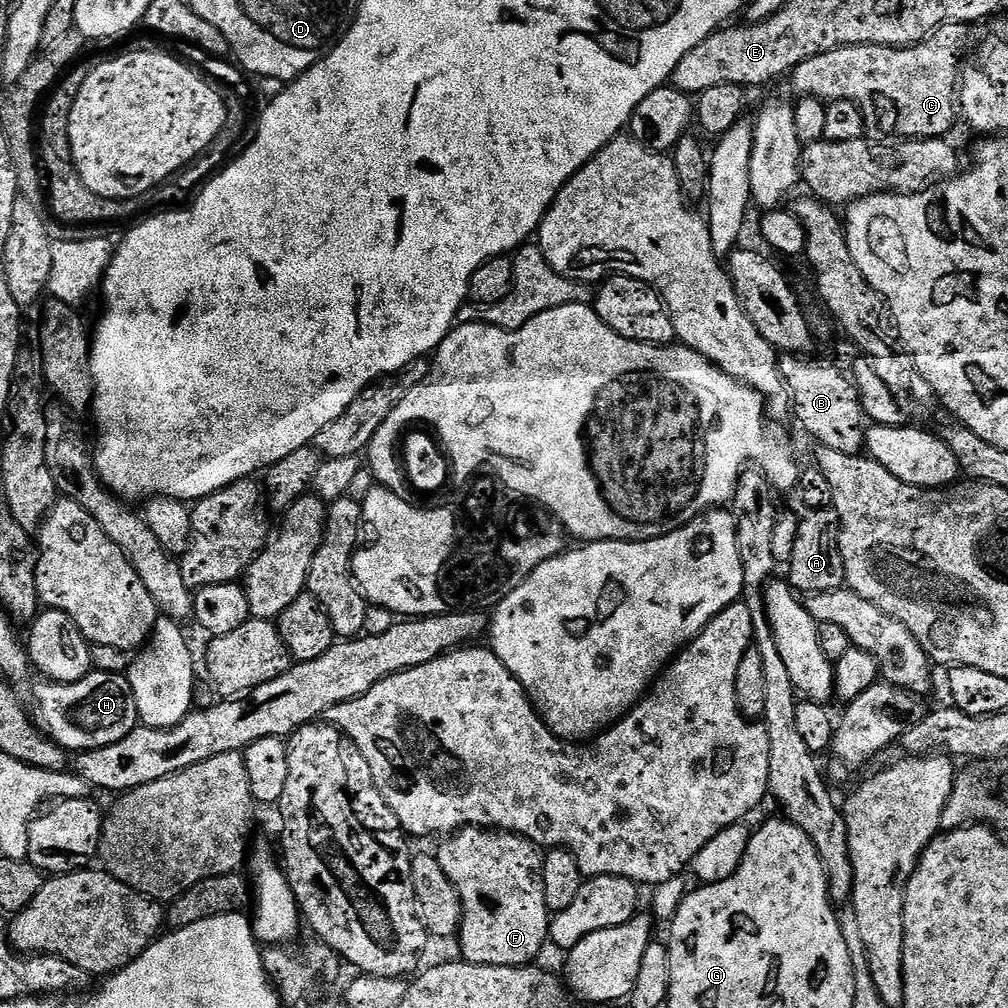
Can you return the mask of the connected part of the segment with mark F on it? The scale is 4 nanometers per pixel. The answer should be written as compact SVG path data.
M479 826L461 828L460 831L451 833L445 840L448 841L440 849L435 849L434 855L441 864L441 868L445 872L452 888L460 896L463 920L459 927L458 941L460 940L461 950L472 952L471 959L478 964L501 964L511 968L531 965L535 961L532 959L543 950L544 943L547 945L550 940L550 909L546 902L546 894L544 893L544 856L541 849L525 838L525 836L518 836L515 832L501 832Z

